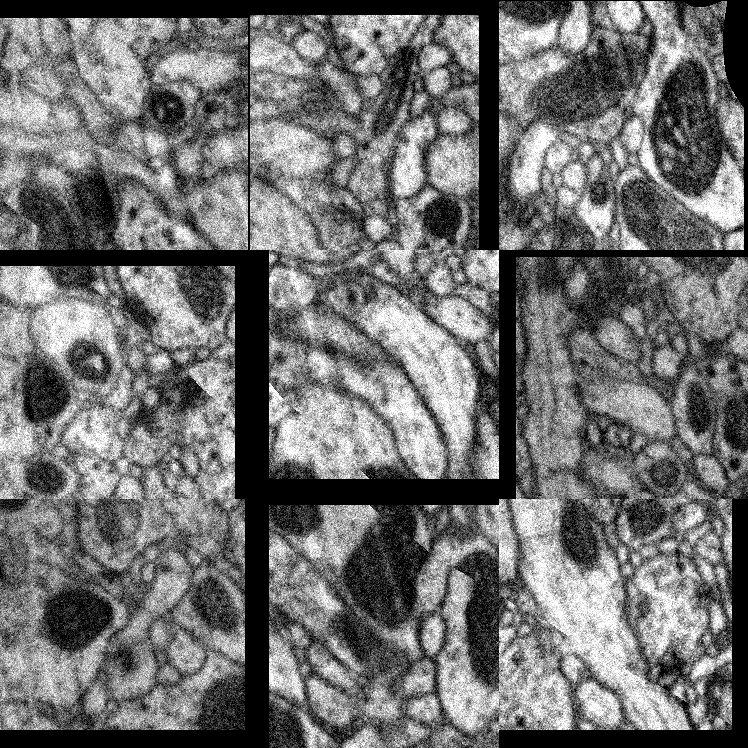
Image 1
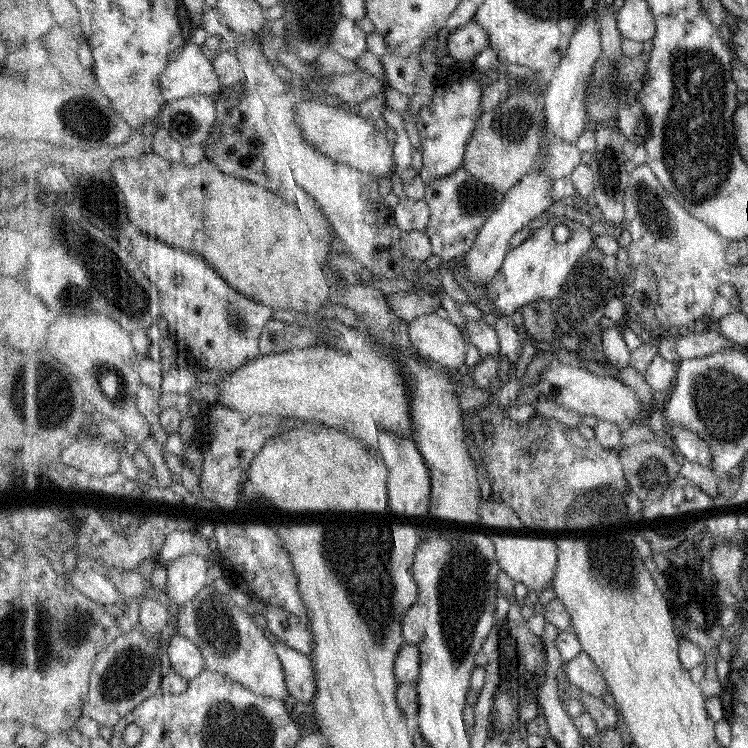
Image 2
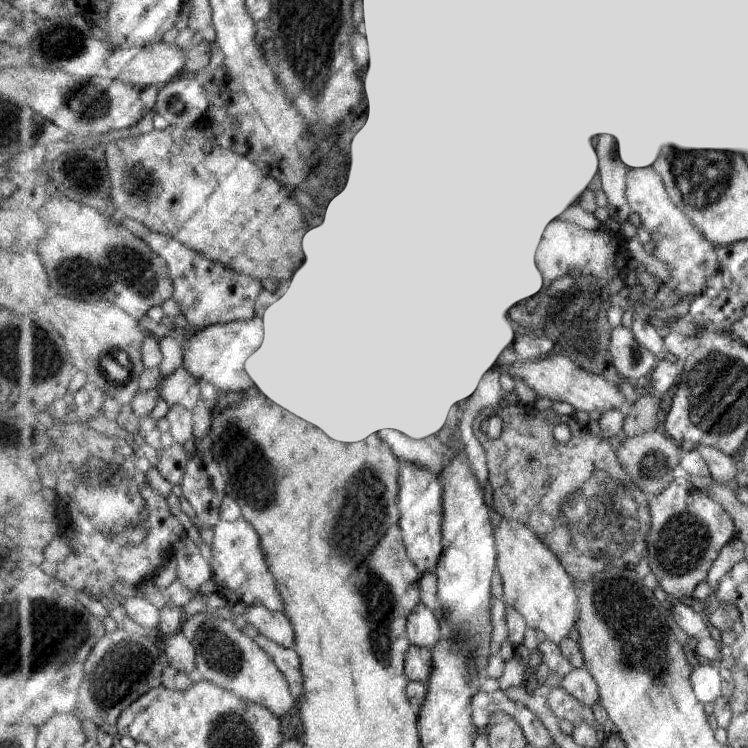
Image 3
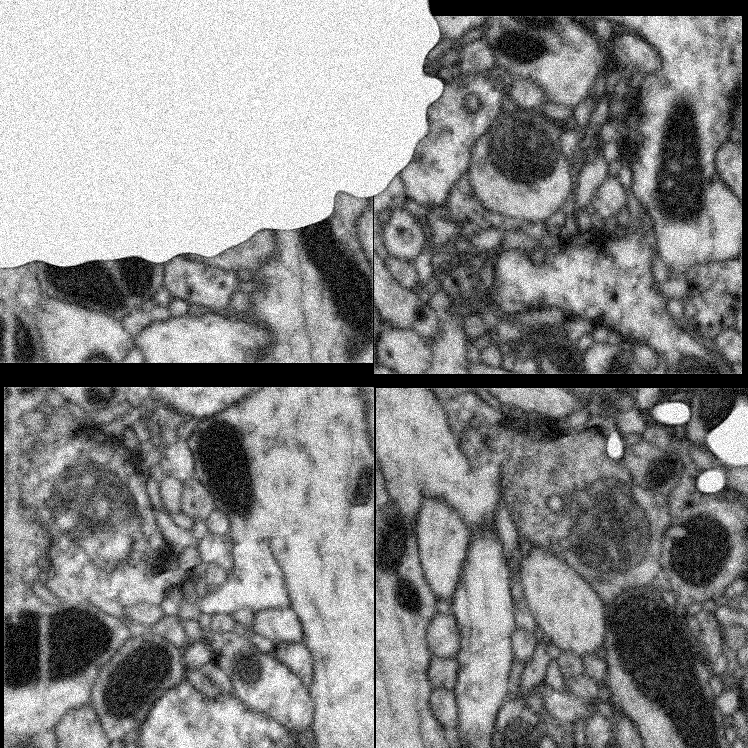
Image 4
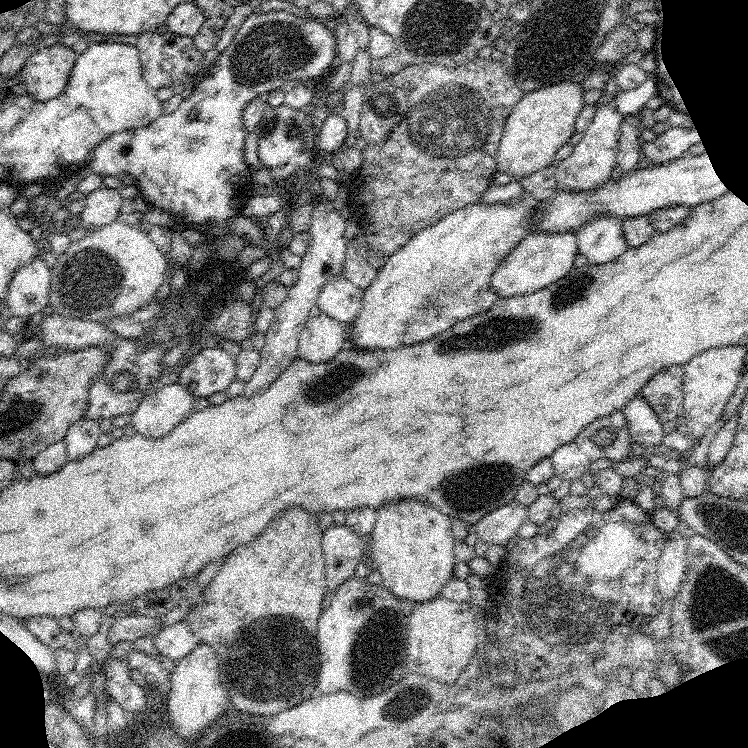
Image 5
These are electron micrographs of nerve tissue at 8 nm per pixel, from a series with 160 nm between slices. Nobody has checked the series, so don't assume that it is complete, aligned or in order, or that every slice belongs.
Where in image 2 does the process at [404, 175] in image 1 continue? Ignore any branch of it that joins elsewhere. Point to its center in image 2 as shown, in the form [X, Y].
[444, 126]

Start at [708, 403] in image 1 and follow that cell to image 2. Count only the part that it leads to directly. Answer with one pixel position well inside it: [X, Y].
[694, 449]

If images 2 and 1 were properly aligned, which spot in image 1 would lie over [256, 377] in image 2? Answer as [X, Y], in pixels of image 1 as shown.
[227, 354]

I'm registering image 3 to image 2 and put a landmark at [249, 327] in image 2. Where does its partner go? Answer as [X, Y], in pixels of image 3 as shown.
[244, 298]

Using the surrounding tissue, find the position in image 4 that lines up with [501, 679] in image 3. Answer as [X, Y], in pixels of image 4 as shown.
[517, 688]

